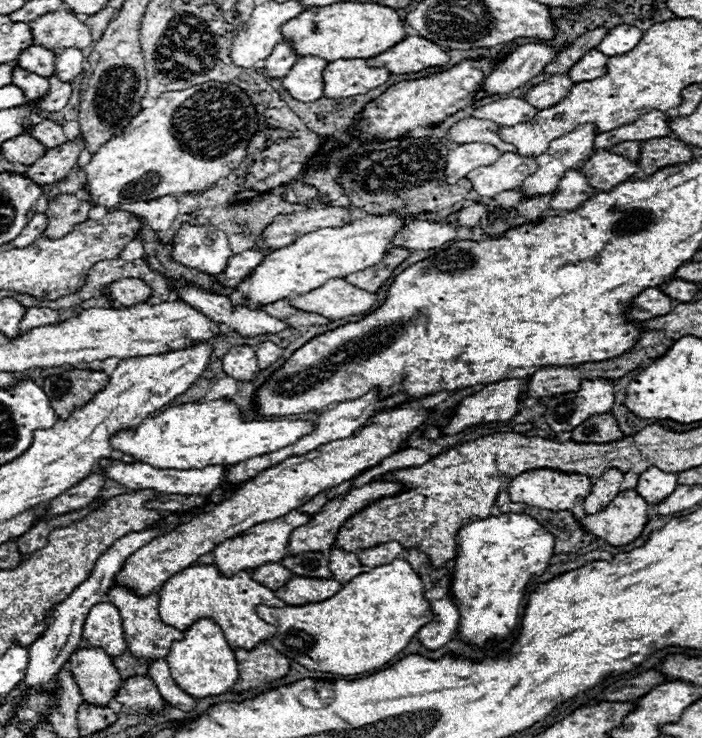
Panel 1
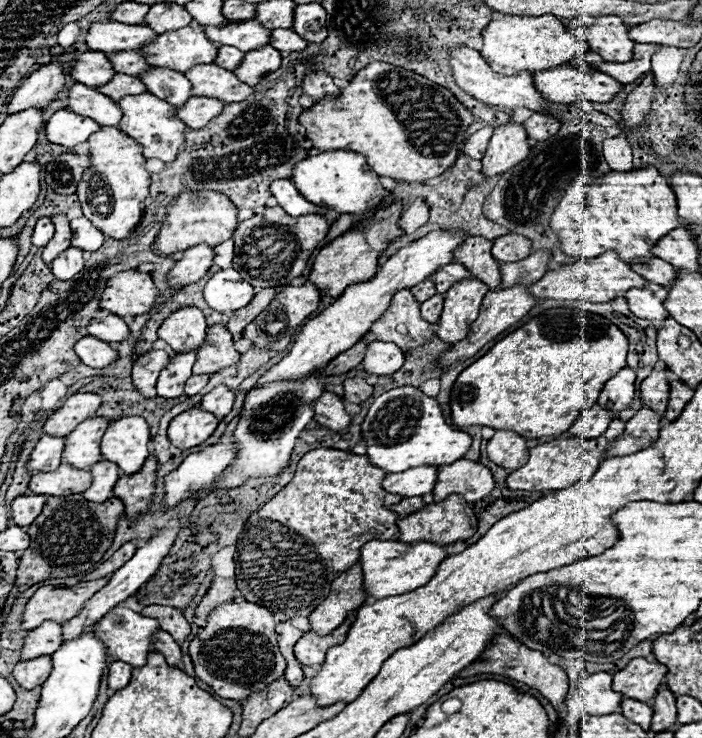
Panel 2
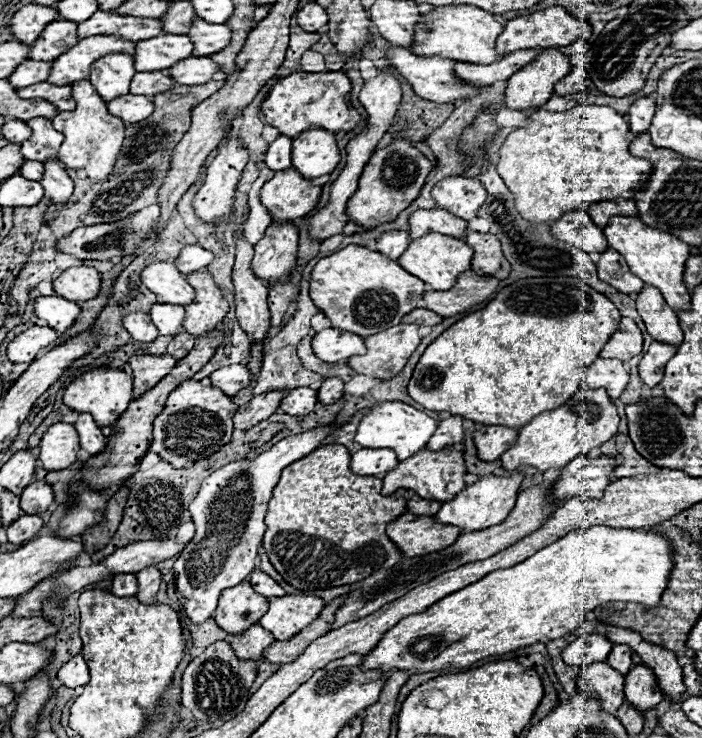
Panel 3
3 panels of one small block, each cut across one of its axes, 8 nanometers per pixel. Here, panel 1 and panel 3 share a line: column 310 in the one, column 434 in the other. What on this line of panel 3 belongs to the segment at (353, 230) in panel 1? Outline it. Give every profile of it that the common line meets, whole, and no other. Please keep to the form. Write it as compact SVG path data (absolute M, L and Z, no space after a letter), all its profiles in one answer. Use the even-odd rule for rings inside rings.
M432 232L412 240L406 252L402 252L402 256L396 262L412 276L424 280L430 286L430 290L448 290L454 286L458 274L470 270L470 260L472 260L472 248L464 240Z

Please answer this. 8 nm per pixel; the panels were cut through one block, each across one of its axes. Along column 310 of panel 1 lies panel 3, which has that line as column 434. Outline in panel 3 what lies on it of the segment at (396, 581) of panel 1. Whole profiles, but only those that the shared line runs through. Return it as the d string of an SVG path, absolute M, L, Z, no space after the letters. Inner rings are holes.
M594 526L594 528L586 528L586 530L576 530L576 532L570 532L566 534L564 538L560 538L558 542L538 550L534 556L526 558L524 562L512 566L512 568L504 568L504 570L496 570L496 572L490 572L486 574L482 580L438 600L436 604L432 604L430 608L426 608L424 612L418 612L418 614L412 614L412 616L406 616L404 620L400 620L394 628L390 628L382 640L376 644L374 650L370 650L366 656L364 656L364 662L362 662L362 668L366 670L382 670L382 672L390 672L392 668L396 670L408 670L412 674L422 674L422 672L430 672L430 670L444 670L444 668L462 668L462 666L470 666L482 658L488 658L488 656L496 656L496 654L504 654L504 652L512 652L512 650L518 650L522 646L530 646L534 642L544 642L544 640L554 640L554 638L562 638L564 634L576 630L580 624L582 624L582 614L586 610L594 610L596 606L600 604L606 604L606 602L640 602L640 604L646 604L646 606L658 606L660 604L660 596L670 580L670 572L672 572L672 550L670 550L670 544L664 536L660 534L654 534L654 532L646 532L646 530L630 530L630 528L608 528L608 526Z

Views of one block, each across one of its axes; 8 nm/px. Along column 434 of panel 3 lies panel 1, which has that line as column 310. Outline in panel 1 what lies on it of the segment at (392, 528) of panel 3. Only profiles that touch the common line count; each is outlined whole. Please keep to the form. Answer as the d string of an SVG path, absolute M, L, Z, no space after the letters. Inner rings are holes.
M372 480L360 488L352 488L348 494L344 496L338 496L338 498L332 498L328 500L322 510L318 514L312 516L312 520L300 528L296 528L290 536L290 544L288 544L288 550L292 554L298 554L298 552L324 552L324 550L330 550L334 546L334 540L338 536L338 530L342 528L342 524L352 518L354 514L358 514L360 510L364 510L368 504L380 500L380 498L386 498L386 496L396 496L400 492L404 492L404 484L400 482L392 482L392 480Z

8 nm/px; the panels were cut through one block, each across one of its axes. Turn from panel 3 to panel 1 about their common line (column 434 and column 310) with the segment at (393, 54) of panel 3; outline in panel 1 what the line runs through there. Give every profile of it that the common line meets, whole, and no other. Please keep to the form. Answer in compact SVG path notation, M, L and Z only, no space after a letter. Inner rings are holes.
M306 56L298 58L298 62L292 66L292 72L284 76L282 86L290 92L294 100L300 102L314 102L324 96L324 84L322 84L322 70L326 68L326 60L318 56Z

